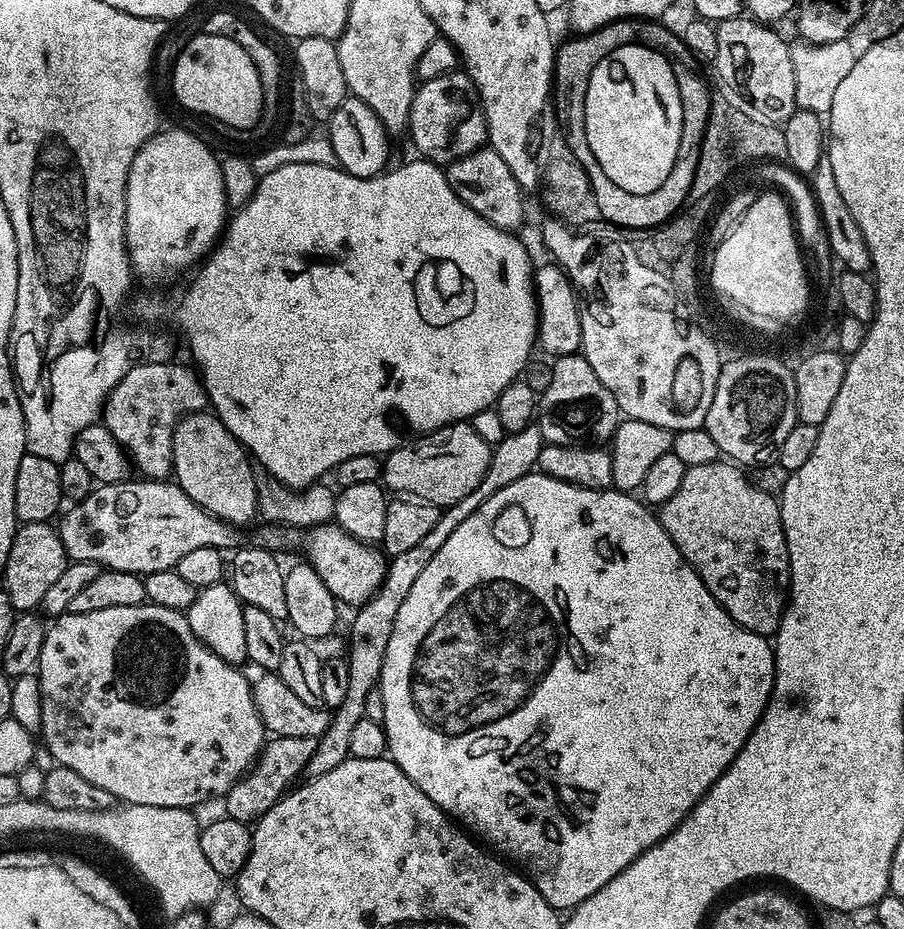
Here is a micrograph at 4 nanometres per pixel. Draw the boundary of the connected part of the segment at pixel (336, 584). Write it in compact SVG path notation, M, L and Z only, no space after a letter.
M334 522L319 524L316 528L307 529L303 533L304 552L307 563L326 582L326 590L334 594L341 605L359 606L371 598L378 586L382 586L384 575L388 569L388 560L379 547L364 544L358 538L346 534Z

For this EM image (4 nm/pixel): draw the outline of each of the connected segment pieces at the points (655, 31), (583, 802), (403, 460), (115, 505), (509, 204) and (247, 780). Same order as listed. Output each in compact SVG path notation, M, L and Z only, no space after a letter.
M633 18L630 20L615 20L612 24L602 26L593 32L576 34L556 49L556 61L552 67L552 91L550 93L550 112L556 115L556 128L564 139L567 155L575 160L586 174L590 182L591 192L598 205L600 220L611 227L626 232L639 232L642 229L652 228L652 195L630 194L622 190L598 166L594 154L590 150L590 142L586 142L586 90L590 86L590 74L594 74L594 66L606 58L614 50L631 44L644 44L656 52L673 54L681 51L682 44L668 28L663 28L660 22L653 22L648 18Z
M533 470L518 478L518 482L510 482L510 486L498 490L494 498L486 498L482 506L478 506L478 510L474 510L474 514L470 514L470 518L466 518L466 522L462 522L462 526L458 526L458 530L454 530L450 538L446 538L442 550L434 554L434 559L427 564L426 570L422 570L422 574L414 581L410 594L406 594L406 602L402 602L402 607L398 609L398 618L394 618L394 634L390 634L390 646L386 646L386 658L382 662L378 687L382 692L382 706L385 710L382 725L387 740L387 755L404 771L406 778L410 778L410 782L414 782L414 786L418 786L418 790L422 790L422 794L430 798L430 802L438 805L453 821L463 825L473 837L479 838L489 849L495 850L501 857L511 861L531 880L538 894L542 894L542 898L546 898L546 902L550 902L552 908L571 910L577 908L586 898L590 898L590 894L602 890L602 886L606 886L610 878L626 870L626 866L630 866L630 862L634 862L647 848L652 848L659 840L666 839L688 817L701 796L708 793L708 787L727 770L730 762L734 762L738 750L742 750L746 738L752 733L764 712L764 707L768 705L775 677L776 653L769 637L746 630L741 624L734 622L730 614L726 614L726 610L716 601L714 594L706 590L702 578L698 578L695 570L688 565L678 546L674 546L670 534L666 534L657 513L649 505L641 502L635 495L618 492L613 487L586 490L570 482L550 478L539 470Z
M471 423L447 424L437 432L421 435L413 444L401 443L399 448L387 453L382 460L382 484L389 493L434 504L443 510L466 498L482 482L491 457L492 448L474 434Z
M125 478L116 484L102 484L93 487L84 499L77 499L68 513L63 513L64 521L58 524L62 546L69 561L89 560L99 564L101 569L114 572L134 572L147 574L175 569L182 554L190 554L201 546L210 546L221 550L237 547L237 525L227 524L216 516L211 516L202 506L198 506L185 494L179 484L168 480L145 480L143 478Z
M483 146L468 156L456 159L452 164L447 165L446 175L448 184L486 222L505 230L516 230L516 227L524 220L524 199L525 193L518 186L514 174L510 174L510 166L498 158L498 154L491 146Z
M277 736L269 739L248 775L239 780L229 790L227 796L223 797L222 804L228 811L225 812L227 819L251 825L264 816L266 810L270 810L270 806L277 804L280 797L305 775L310 758L314 758L316 753L316 742L317 738L294 738L293 736Z

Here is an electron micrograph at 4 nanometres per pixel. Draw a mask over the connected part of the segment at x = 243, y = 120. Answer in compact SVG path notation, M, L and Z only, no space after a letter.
M199 34L180 52L172 68L172 92L184 108L209 116L228 128L252 128L262 120L264 99L258 82L258 70L250 62L250 54L218 34Z

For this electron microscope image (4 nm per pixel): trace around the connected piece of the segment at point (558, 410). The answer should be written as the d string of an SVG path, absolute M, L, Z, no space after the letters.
M577 354L561 356L553 364L556 365L552 368L552 377L538 396L534 421L545 444L588 446L593 442L611 441L622 413L618 402L614 402L614 394L610 394L610 390L598 382L598 374L590 370L590 362L586 362L583 354Z

